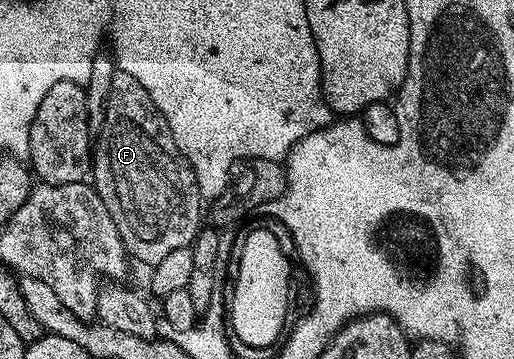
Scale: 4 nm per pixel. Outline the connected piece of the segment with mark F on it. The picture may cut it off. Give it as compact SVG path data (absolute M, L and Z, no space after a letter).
M116 69L113 76L105 120L103 127L97 131L97 141L93 146L93 185L109 208L109 216L113 216L113 224L117 224L123 247L134 261L136 258L139 262L154 264L165 260L169 252L190 246L200 232L201 195L193 168L179 153L161 112L157 112L153 100L149 100L149 92L145 92L145 88L141 88L141 84L137 84L129 72L121 69Z

